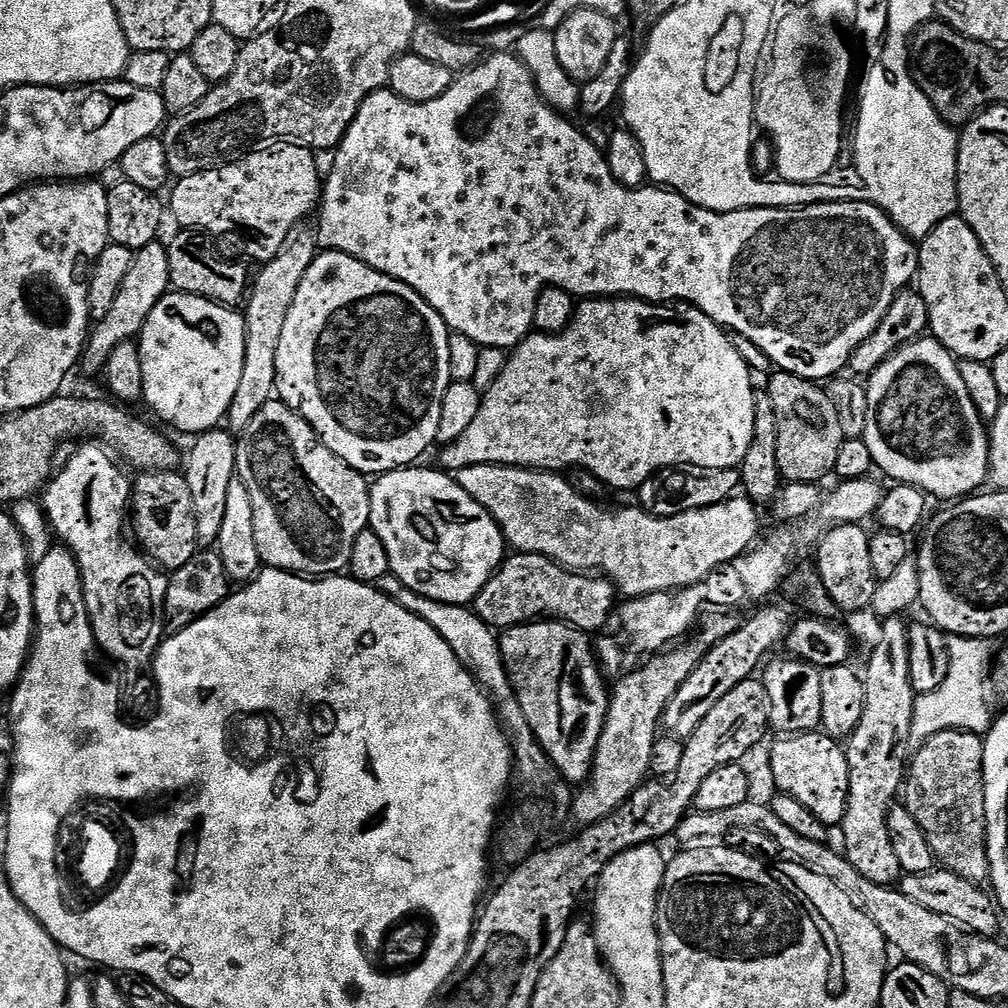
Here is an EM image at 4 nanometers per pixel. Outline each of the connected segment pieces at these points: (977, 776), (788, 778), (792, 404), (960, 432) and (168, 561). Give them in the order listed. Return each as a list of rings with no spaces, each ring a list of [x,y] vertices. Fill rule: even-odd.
[[[939,732],[917,748],[902,785],[903,806],[928,836],[941,869],[983,885],[990,876],[983,739],[975,732]]]
[[[819,731],[806,732],[802,736],[784,736],[776,745],[771,745],[772,766],[774,782],[777,789],[787,796],[798,798],[814,818],[818,818],[823,824],[829,826],[843,825],[846,806],[848,805],[848,758],[843,747],[840,748],[835,739]]]
[[[773,371],[773,376],[768,380],[766,395],[772,403],[772,413],[776,419],[776,462],[780,471],[781,481],[790,484],[815,484],[821,483],[827,472],[831,473],[838,462],[838,450],[844,441],[840,419],[836,413],[833,401],[824,397],[824,392],[819,383],[804,380],[789,372]]]
[[[935,338],[910,342],[886,358],[886,362],[867,377],[866,391],[868,409],[862,438],[866,446],[870,446],[873,465],[881,468],[892,482],[919,488],[929,497],[937,496],[944,500],[940,502],[955,502],[989,483],[989,433],[962,382],[957,357],[945,350]]]
[[[148,470],[141,476],[144,477],[137,479],[134,484],[130,520],[136,523],[144,539],[143,551],[165,569],[175,570],[186,566],[198,553],[198,541],[194,502],[190,498],[190,486],[183,471]]]

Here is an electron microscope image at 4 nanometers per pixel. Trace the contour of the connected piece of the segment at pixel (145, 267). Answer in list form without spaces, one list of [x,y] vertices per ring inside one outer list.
[[[153,242],[144,248],[135,249],[130,274],[122,281],[122,290],[118,290],[118,298],[114,298],[114,306],[110,306],[106,318],[95,321],[90,335],[84,346],[82,368],[88,372],[96,372],[107,365],[110,354],[114,354],[114,346],[123,340],[139,337],[146,326],[146,318],[154,306],[170,291],[172,279],[170,278],[170,258],[167,247],[163,243]]]

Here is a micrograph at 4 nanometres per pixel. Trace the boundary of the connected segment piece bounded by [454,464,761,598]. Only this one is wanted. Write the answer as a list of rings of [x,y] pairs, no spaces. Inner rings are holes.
[[[483,464],[482,466],[466,466],[462,471],[455,473],[454,479],[460,483],[462,490],[466,490],[466,494],[470,494],[470,498],[477,500],[495,518],[498,526],[504,531],[505,541],[511,547],[513,544],[513,549],[516,552],[533,552],[539,556],[545,556],[556,564],[560,564],[562,567],[568,569],[569,572],[603,574],[615,584],[617,593],[624,598],[646,596],[652,592],[671,592],[673,590],[689,588],[693,584],[699,584],[700,581],[707,579],[716,569],[731,565],[733,562],[739,560],[745,552],[749,551],[757,543],[758,537],[761,535],[760,516],[756,513],[758,511],[757,505],[747,498],[741,498],[741,500],[729,498],[709,508],[690,510],[686,514],[678,514],[677,516],[651,516],[650,513],[644,511],[639,506],[620,508],[616,513],[607,512],[603,508],[605,506],[603,503],[588,500],[582,494],[576,493],[569,486],[565,477],[555,472],[545,472],[530,468],[507,468],[504,464]]]

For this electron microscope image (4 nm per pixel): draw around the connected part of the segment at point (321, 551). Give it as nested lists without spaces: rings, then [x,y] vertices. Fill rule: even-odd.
[[[273,398],[266,402],[266,406],[262,406],[262,410],[258,410],[258,414],[254,414],[254,418],[250,422],[250,426],[243,429],[242,439],[239,441],[236,450],[236,470],[239,479],[244,481],[244,485],[248,487],[250,494],[250,502],[254,510],[254,536],[258,542],[258,554],[260,555],[261,565],[270,568],[283,568],[285,572],[295,572],[301,576],[309,578],[323,578],[333,574],[340,574],[345,571],[350,562],[350,554],[354,550],[354,541],[358,539],[358,534],[362,534],[362,530],[370,527],[372,518],[372,493],[370,484],[365,473],[357,472],[355,468],[351,468],[342,458],[338,458],[320,441],[319,436],[308,424],[307,420],[283,400]]]

